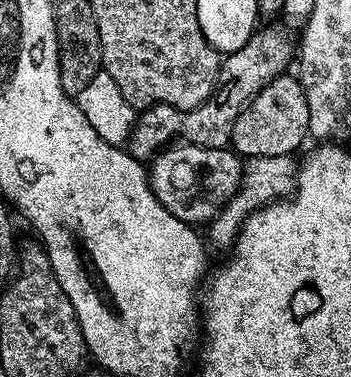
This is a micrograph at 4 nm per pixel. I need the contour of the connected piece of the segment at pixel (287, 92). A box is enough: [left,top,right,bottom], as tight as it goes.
[230,76,310,159]

